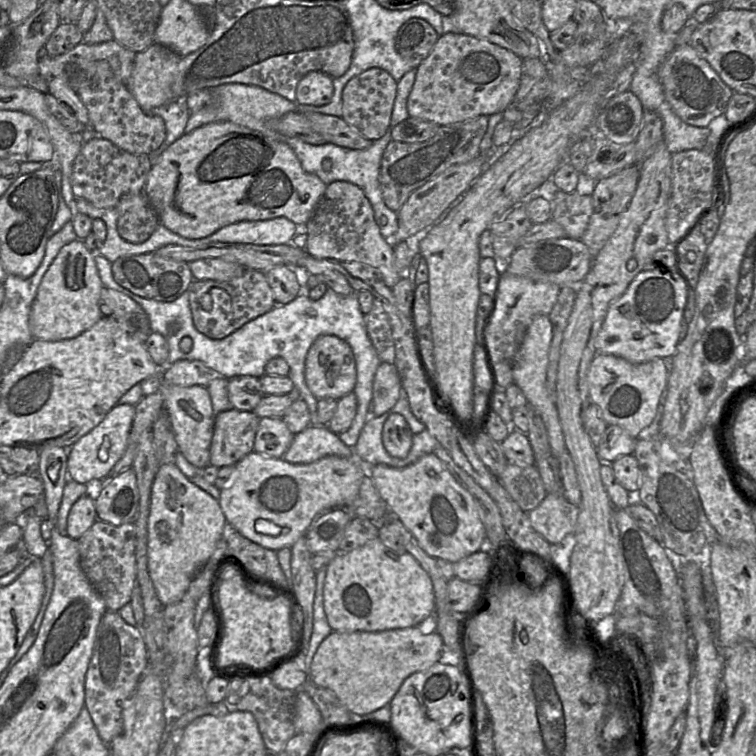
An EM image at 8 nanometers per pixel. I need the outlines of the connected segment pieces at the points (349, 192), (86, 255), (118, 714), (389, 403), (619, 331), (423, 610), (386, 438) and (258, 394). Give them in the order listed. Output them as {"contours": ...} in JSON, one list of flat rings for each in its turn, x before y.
{"contours":[[[335,181,327,185,322,198,305,225,305,233,307,234,306,252,315,258,341,262,354,261,368,265,380,273,383,282,391,289,398,283,402,275,405,275,400,274,395,267,393,246,382,237,370,202,363,191,350,182]],[[76,239,63,246,42,278,31,306,29,327,33,338,60,341,91,328,102,317,99,299,103,287,94,254,84,241]],[[107,610,100,620,86,673,84,704,106,744,121,732,125,702,135,693,147,666,148,653,140,627,127,624,118,612]],[[384,362,379,365,374,376,372,391,368,419,390,412,399,399,401,382,395,364]],[[644,270,609,307,595,340,597,353,614,355,633,364,673,357,680,342,688,287,674,270]],[[377,537,347,553,333,555,323,588,324,612,334,632,380,632,427,624,434,616,435,596,431,578,409,553,398,554]],[[391,413,382,431,382,442,387,453,394,458,406,458,412,447,412,437,405,418,398,413]],[[237,376,228,381,228,396,234,409,253,412,265,395,259,378]]]}

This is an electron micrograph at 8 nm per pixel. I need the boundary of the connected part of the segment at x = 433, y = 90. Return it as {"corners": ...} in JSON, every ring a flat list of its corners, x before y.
{"corners":[[462,33,443,34,439,37,430,54,415,69,416,74,414,84,407,99,407,111,409,117,429,121,439,126,445,126,453,123,466,121,480,115,490,116,495,113,503,112,510,104,510,102,513,100,519,88,522,73,522,62,523,60,515,53,507,49,504,49,496,44,493,44,487,41,486,39,476,38]]}

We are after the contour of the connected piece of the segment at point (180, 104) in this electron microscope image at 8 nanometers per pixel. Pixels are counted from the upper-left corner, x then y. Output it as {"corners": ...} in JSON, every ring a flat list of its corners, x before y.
{"corners":[[178,98,171,103,146,111,151,115,160,116,166,126,166,138,161,146,149,154,151,166,153,162,184,132,190,117,190,110,184,98]]}

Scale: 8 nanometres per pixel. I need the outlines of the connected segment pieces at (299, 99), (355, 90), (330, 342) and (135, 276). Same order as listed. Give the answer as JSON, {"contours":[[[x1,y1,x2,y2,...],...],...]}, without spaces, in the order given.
{"contours":[[[320,71,307,73,296,87,295,102,298,106,323,106,333,96,333,78]],[[370,68,350,79,342,91,341,118,363,137,375,141,390,129,397,82,385,70]],[[321,335,311,345,305,359,305,381,318,399,339,400,354,391,357,373,353,351,349,344,334,335]],[[155,252,128,255,112,263,115,281,134,294,161,302,172,302,180,297,194,280,188,263,164,258]]]}

